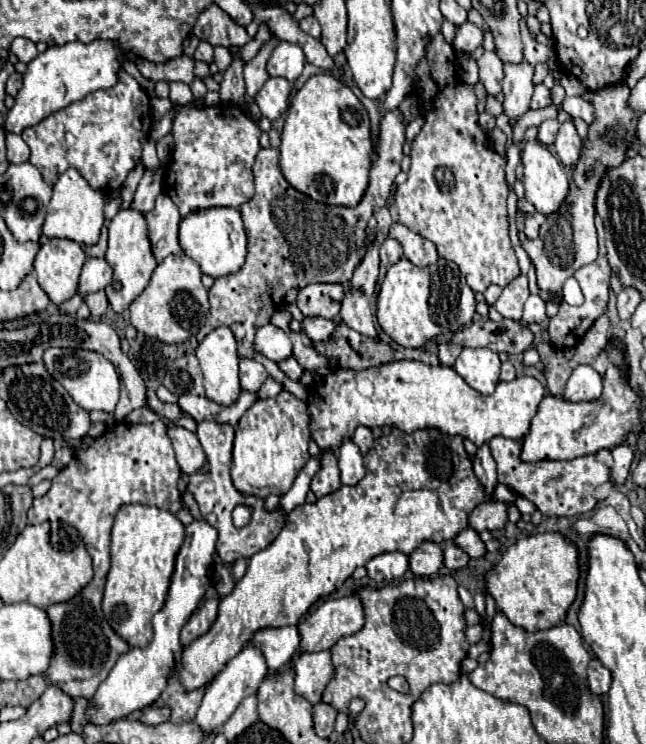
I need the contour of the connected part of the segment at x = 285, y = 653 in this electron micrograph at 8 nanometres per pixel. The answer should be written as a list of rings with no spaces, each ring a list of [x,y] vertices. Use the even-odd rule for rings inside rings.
[[[296,626],[262,628],[250,640],[250,644],[262,652],[270,670],[284,666],[294,656],[298,642],[300,642],[300,636]]]

